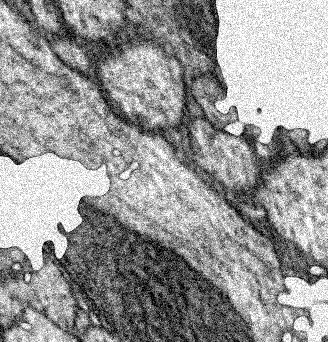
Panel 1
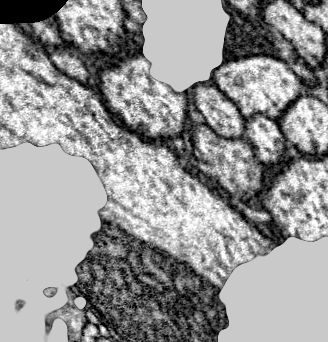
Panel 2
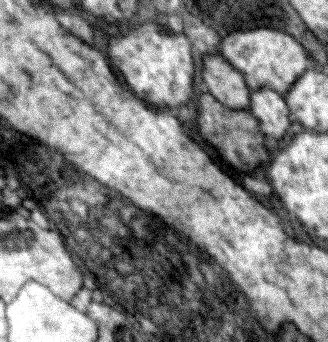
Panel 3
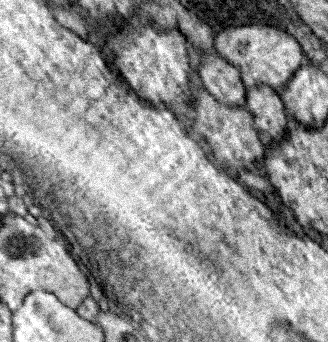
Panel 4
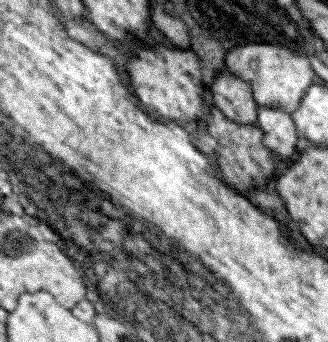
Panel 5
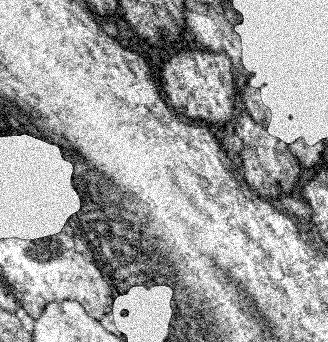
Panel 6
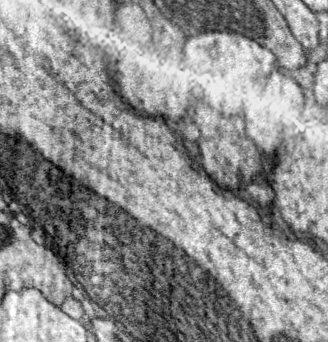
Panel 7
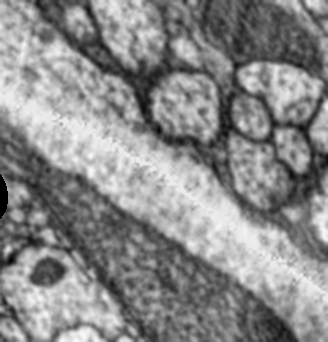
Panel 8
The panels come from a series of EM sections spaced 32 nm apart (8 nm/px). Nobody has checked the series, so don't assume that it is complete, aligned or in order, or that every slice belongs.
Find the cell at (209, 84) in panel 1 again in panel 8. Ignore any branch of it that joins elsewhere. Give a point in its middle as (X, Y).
(250, 116)

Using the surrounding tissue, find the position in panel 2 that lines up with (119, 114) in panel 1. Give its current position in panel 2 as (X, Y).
(120, 122)

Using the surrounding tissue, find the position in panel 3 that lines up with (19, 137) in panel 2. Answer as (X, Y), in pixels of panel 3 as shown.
(23, 95)

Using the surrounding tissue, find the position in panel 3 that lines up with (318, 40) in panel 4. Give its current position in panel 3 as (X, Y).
(324, 47)

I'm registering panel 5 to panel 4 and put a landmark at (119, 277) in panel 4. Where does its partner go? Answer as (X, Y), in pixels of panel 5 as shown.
(113, 278)

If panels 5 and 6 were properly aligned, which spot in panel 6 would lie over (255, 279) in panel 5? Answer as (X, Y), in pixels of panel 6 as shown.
(274, 282)

